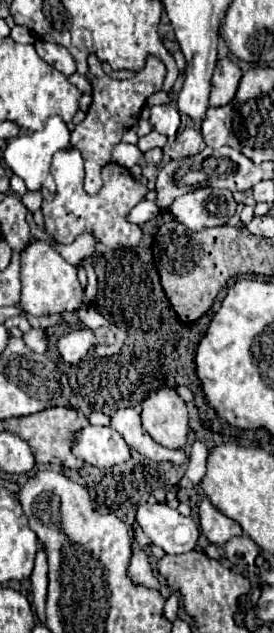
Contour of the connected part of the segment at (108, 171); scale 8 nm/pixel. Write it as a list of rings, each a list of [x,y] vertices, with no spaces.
[[[63,149],[53,155],[51,163],[51,173],[57,183],[57,195],[51,201],[51,195],[43,191],[43,219],[45,219],[45,229],[47,235],[53,237],[57,243],[73,243],[77,235],[81,233],[93,233],[97,237],[95,245],[95,255],[101,255],[103,251],[117,249],[117,247],[135,247],[141,239],[141,229],[137,225],[131,225],[125,221],[127,213],[143,201],[147,187],[137,183],[127,169],[119,167],[116,163],[108,163],[103,167],[101,177],[103,186],[95,197],[89,197],[83,189],[83,157],[77,149]]]

